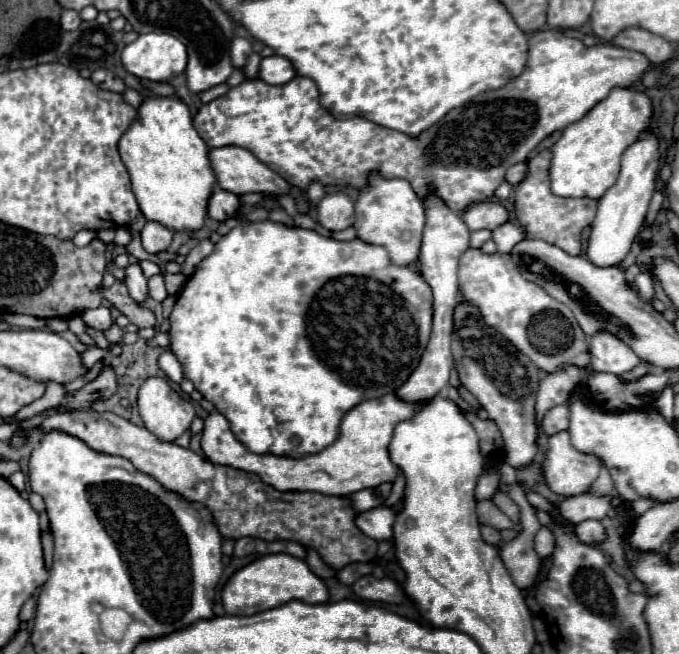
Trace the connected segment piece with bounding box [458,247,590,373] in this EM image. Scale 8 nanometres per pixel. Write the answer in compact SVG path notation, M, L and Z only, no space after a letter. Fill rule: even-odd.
M470 247L460 257L458 277L464 303L478 307L484 323L488 327L494 327L520 353L530 357L534 365L546 373L554 373L568 363L580 367L590 365L588 341L572 311L550 297L540 285L526 281L514 265L510 253L486 255L480 249Z

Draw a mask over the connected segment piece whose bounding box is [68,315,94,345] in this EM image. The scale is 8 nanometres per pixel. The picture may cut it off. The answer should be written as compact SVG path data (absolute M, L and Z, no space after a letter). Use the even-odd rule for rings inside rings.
M74 315L74 317L68 321L68 325L70 325L70 331L80 337L80 341L84 341L84 343L88 343L88 345L94 345L94 341L92 341L92 339L86 335L86 331L84 331L86 323L82 321L80 315Z

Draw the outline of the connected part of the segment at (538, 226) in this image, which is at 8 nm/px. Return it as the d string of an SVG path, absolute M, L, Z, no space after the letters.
M540 151L536 157L528 161L528 177L516 185L514 189L514 207L516 207L516 217L526 231L528 239L542 239L550 245L560 247L568 255L580 255L582 243L580 243L580 233L584 227L588 227L594 221L596 215L596 205L598 201L594 199L562 199L554 197L550 193L550 181L548 181L548 167L550 167L552 153Z

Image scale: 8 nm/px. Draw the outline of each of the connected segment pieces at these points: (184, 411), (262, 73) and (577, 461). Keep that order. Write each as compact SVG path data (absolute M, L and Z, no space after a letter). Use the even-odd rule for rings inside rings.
M150 377L138 391L138 411L144 427L160 441L178 439L196 417L192 403L182 399L166 379Z
M272 55L272 57L264 57L260 61L260 69L258 69L258 79L266 81L268 85L282 85L286 81L290 81L294 77L294 69L292 63L280 55Z
M568 431L548 437L542 465L548 487L562 497L586 493L600 471L598 457L592 453L578 453L578 449L570 443Z

